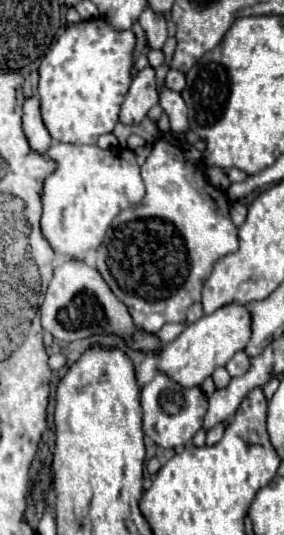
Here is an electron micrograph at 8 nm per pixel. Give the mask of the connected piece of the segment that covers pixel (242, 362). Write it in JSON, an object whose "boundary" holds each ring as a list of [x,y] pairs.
{"boundary":[[[239,351],[239,353],[235,353],[233,359],[227,363],[227,371],[229,371],[231,377],[241,377],[243,373],[247,373],[249,365],[251,365],[251,363],[249,363],[249,357],[247,357],[243,351]]]}

